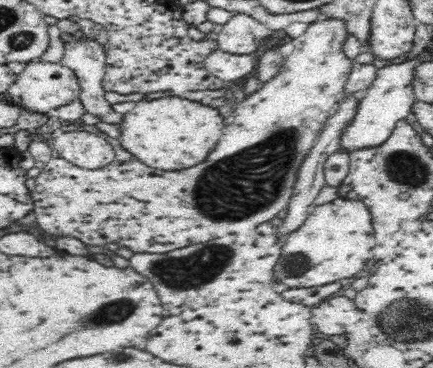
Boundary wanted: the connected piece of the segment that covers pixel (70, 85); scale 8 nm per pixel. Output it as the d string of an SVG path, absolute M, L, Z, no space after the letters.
M31 63L17 75L16 83L25 110L38 114L53 113L80 96L77 75L62 63Z

